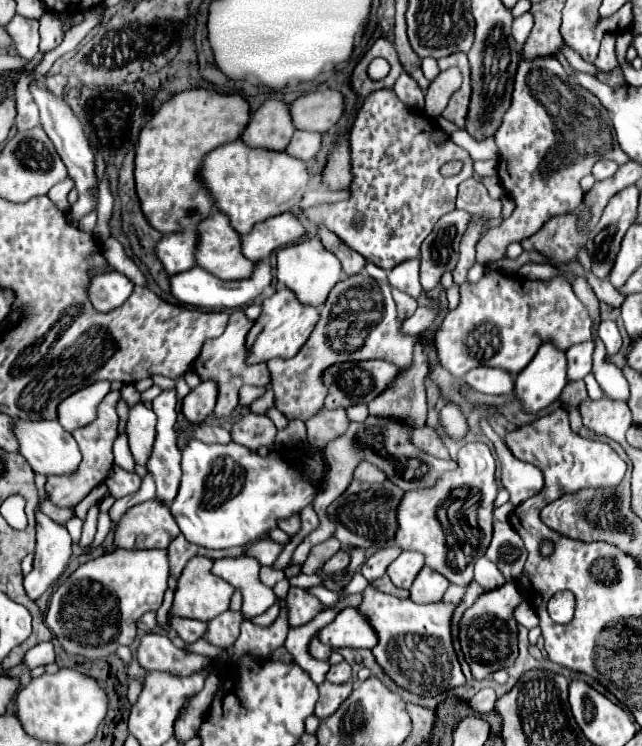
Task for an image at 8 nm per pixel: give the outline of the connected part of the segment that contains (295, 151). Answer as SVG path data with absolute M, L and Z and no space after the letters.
M296 131L286 147L286 153L300 161L308 161L310 157L316 155L318 149L320 149L320 133Z

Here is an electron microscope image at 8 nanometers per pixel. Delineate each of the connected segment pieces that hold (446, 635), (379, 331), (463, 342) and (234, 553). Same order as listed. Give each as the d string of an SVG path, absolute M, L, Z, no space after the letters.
M370 585L362 594L362 605L358 607L358 613L368 619L378 637L372 655L398 687L422 697L436 697L466 683L450 637L450 617L456 607L454 603L418 605L410 599L378 593L378 589Z
M366 273L350 275L328 293L324 305L320 307L320 321L296 357L268 361L276 407L288 419L306 421L324 405L326 387L322 385L322 369L338 361L366 359L386 359L402 369L404 365L410 365L414 341L416 337L400 333L400 321L396 319L390 285L386 281L376 281Z
M492 271L478 283L464 281L460 285L460 303L442 319L440 329L434 335L434 345L438 351L438 363L454 377L464 377L474 367L500 367L510 371L512 375L518 375L532 361L544 341L552 341L562 351L566 351L576 343L590 341L590 327L592 321L588 317L588 311L574 295L572 285L566 277L558 275L548 281L530 281L520 275Z
M178 535L166 549L168 553L168 561L170 561L170 573L172 577L180 577L184 565L196 557L196 555L204 555L204 557L210 557L210 559L220 559L220 557L240 557L242 555L242 549L220 549L220 551L214 551L214 549L202 549L202 547L196 547L194 543L188 543L182 535Z

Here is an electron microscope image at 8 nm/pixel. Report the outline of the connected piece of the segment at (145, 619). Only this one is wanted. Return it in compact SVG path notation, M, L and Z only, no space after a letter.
M146 613L146 615L142 615L142 619L138 621L138 629L144 631L144 633L154 631L156 627L158 627L158 623L156 623L156 613Z

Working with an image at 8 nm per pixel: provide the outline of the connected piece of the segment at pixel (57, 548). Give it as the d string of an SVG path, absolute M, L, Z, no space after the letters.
M42 511L36 513L36 531L34 569L24 577L24 589L32 601L60 577L72 555L72 539L66 527L54 523Z

